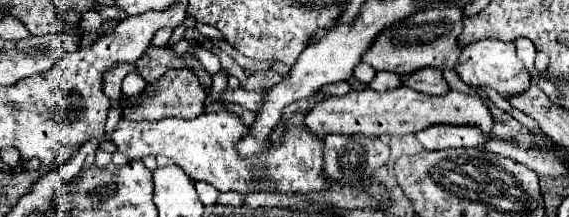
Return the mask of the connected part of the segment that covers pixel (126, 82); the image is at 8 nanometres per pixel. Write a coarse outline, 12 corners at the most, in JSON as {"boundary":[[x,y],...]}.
{"boundary":[[136,72],[122,80],[122,94],[136,96],[144,90],[146,80]]}

